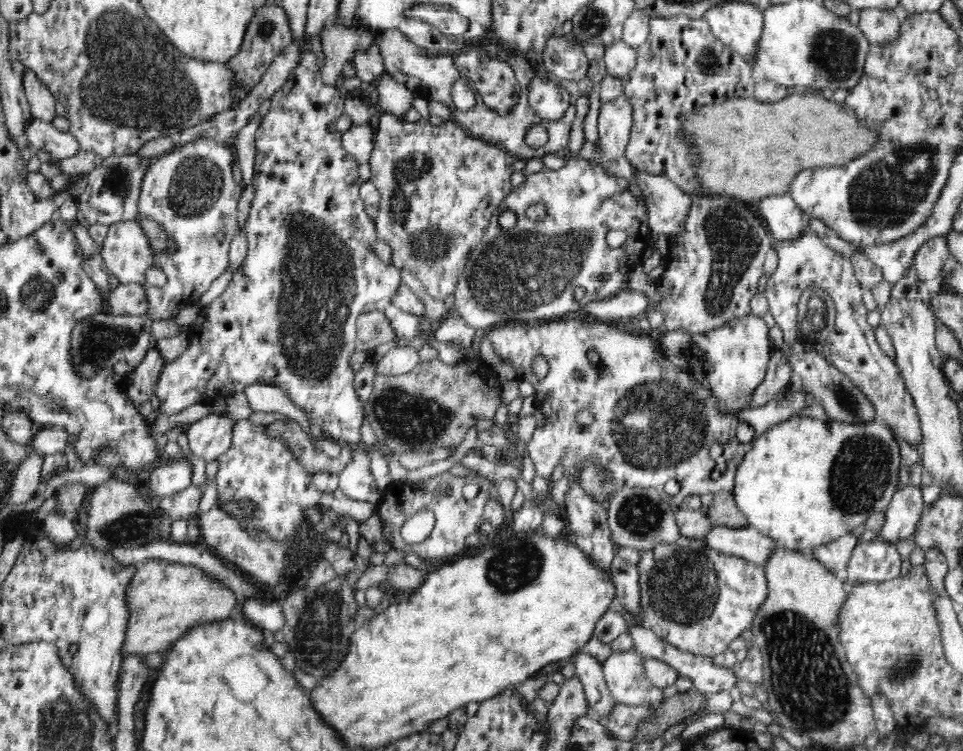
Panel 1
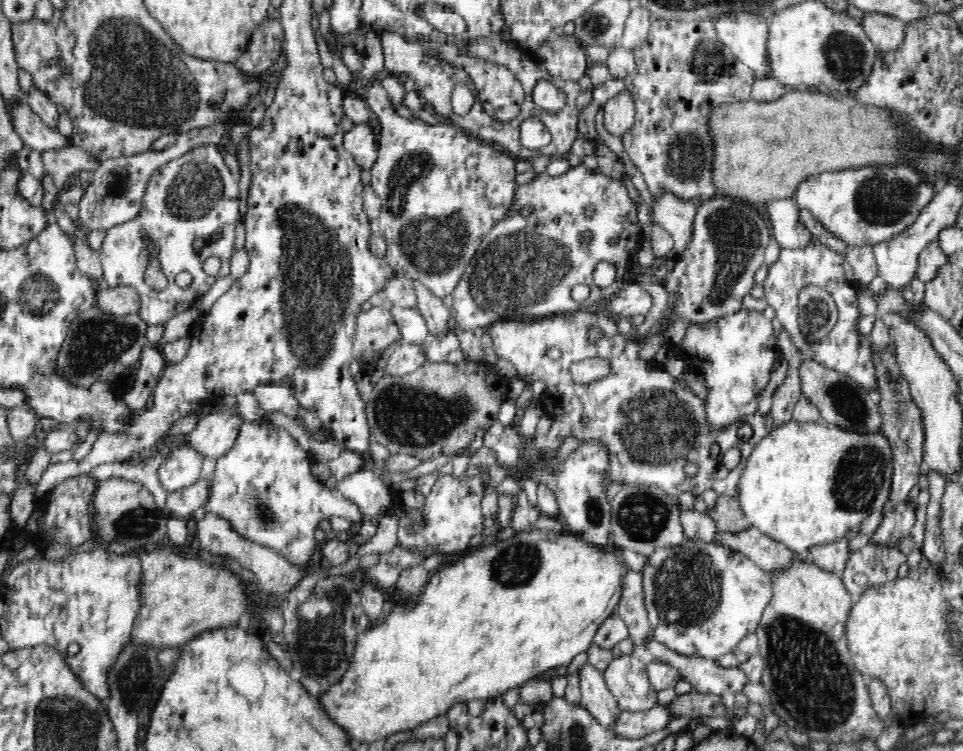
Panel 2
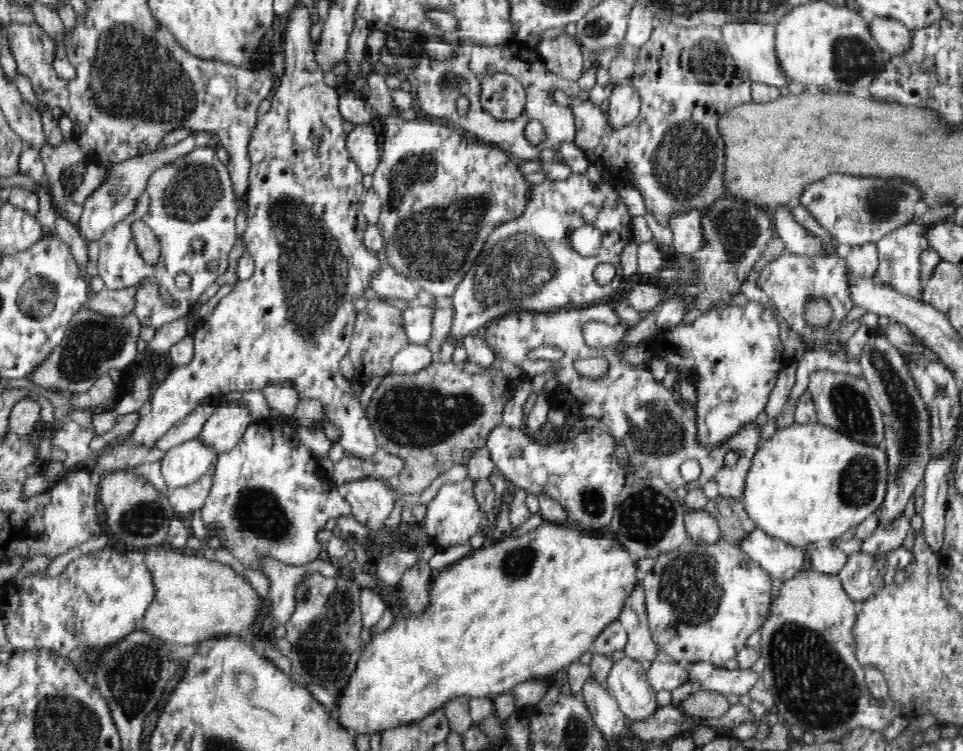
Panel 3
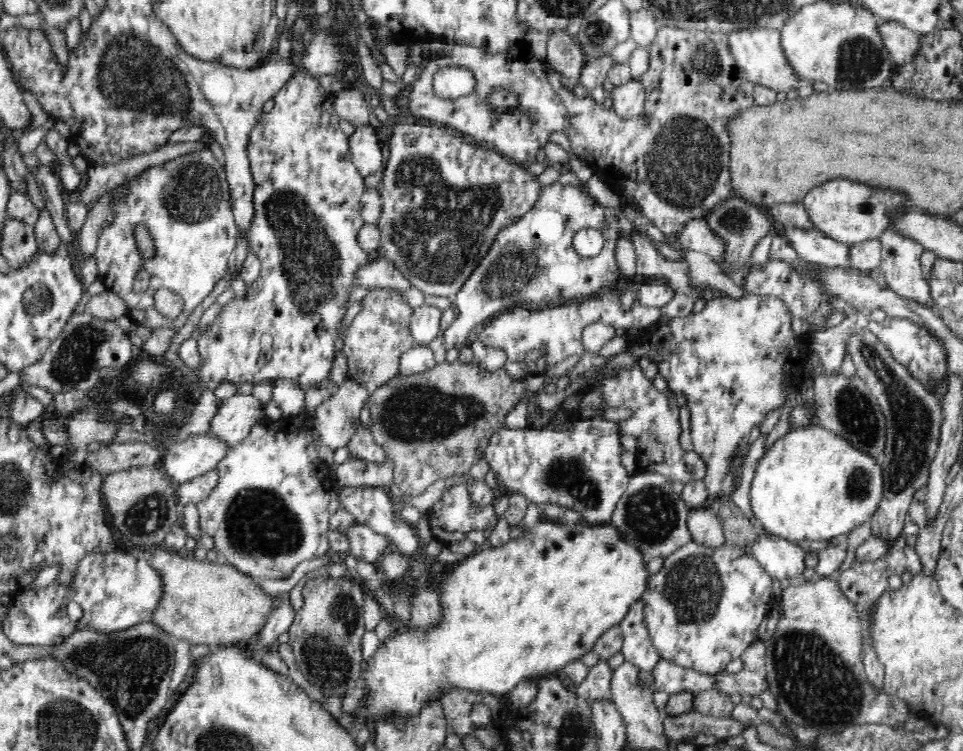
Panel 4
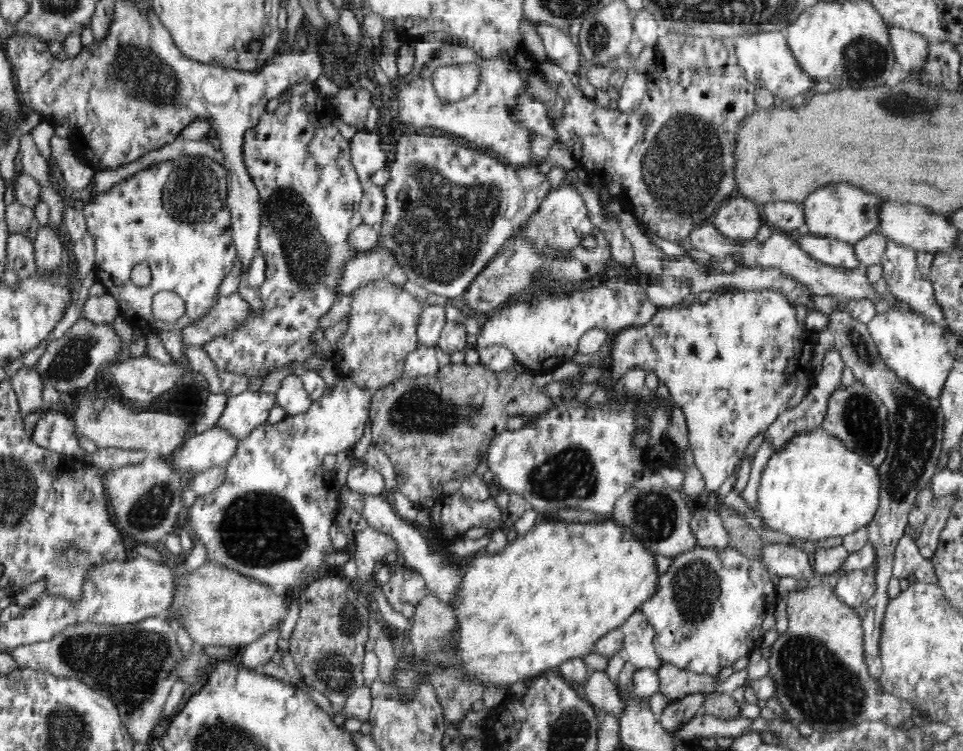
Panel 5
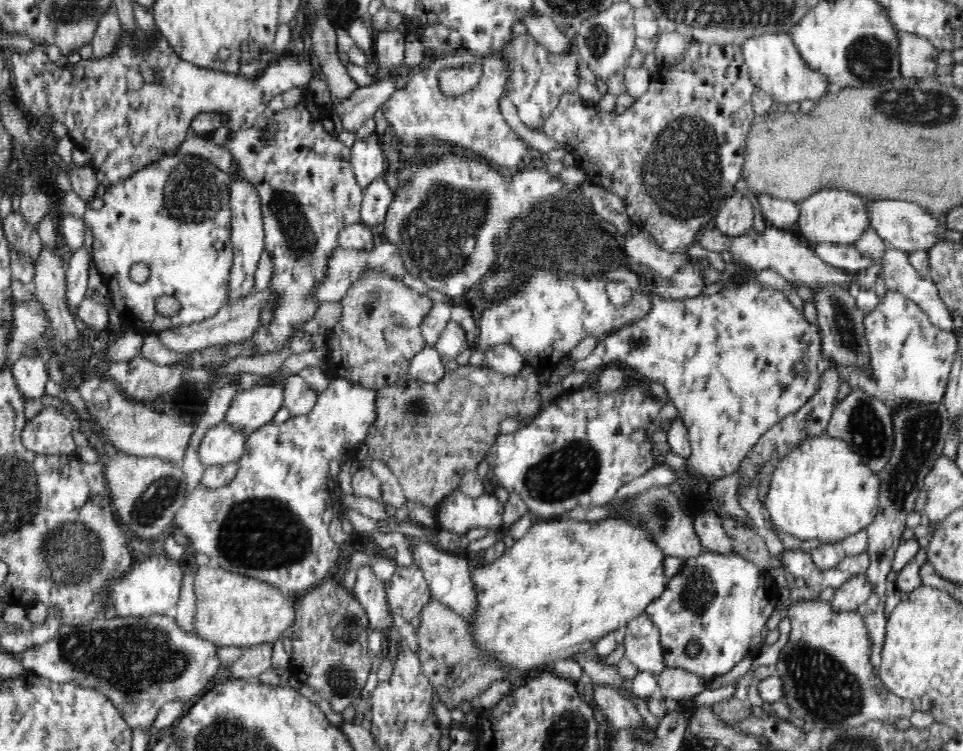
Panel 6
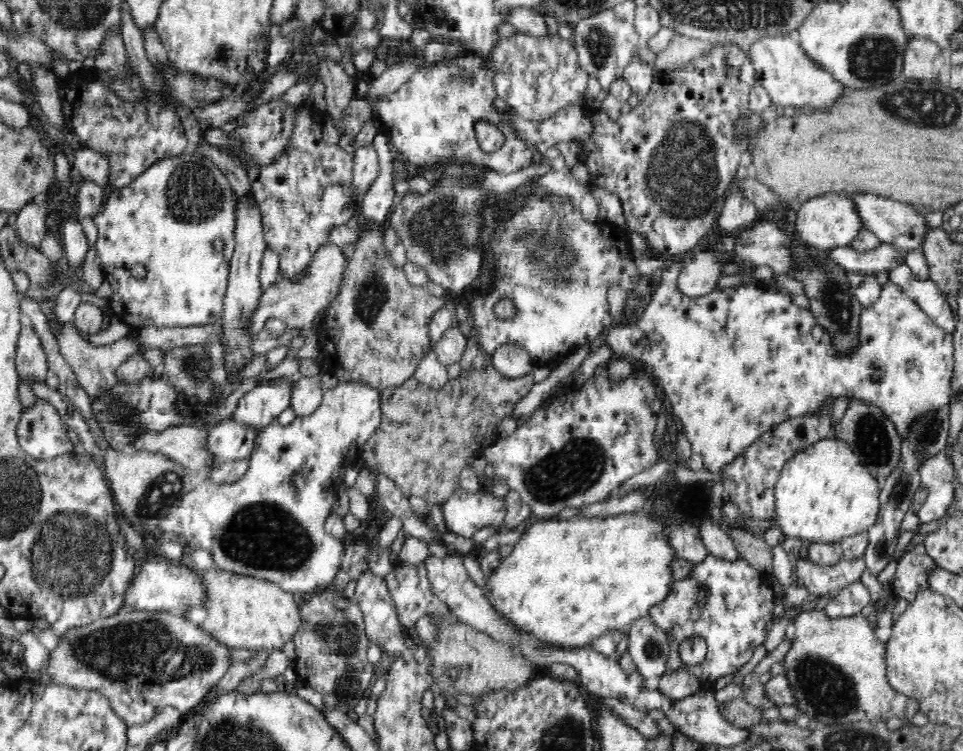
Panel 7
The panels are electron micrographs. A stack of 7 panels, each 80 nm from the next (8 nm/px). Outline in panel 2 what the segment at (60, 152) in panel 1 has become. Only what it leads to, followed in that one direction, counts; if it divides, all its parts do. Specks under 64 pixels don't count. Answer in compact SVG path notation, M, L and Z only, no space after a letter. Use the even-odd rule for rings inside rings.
M20 102L14 108L11 123L14 130L22 137L23 144L42 153L46 150L62 150L72 146L71 137L50 128L44 121L34 114L26 103Z

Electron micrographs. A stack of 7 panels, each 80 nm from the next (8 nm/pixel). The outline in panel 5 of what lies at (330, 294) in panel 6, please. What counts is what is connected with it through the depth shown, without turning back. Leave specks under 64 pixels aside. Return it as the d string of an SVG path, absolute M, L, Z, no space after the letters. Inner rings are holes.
M382 246L360 253L346 268L344 278L340 280L340 294L354 293L364 284L374 282L389 282L395 286L403 286L407 280L407 274L400 270L396 259Z

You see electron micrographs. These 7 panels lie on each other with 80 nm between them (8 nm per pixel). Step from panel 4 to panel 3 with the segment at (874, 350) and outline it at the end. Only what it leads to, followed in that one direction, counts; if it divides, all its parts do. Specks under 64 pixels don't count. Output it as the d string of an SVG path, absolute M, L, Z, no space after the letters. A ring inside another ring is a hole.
M885 336L874 337L868 342L860 354L860 363L872 396L879 404L884 423L885 435L882 446L888 455L889 476L885 499L878 508L876 516L879 523L887 523L904 511L910 496L913 496L914 489L924 480L924 469L930 462L929 412L905 367L900 349Z

